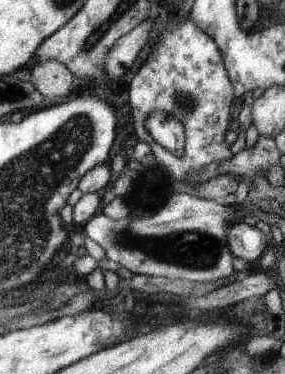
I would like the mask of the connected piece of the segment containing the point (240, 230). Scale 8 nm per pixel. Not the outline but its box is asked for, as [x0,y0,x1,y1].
[227,220,268,263]

